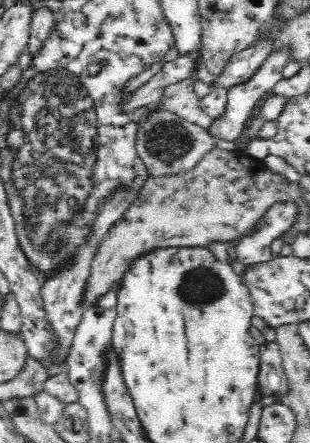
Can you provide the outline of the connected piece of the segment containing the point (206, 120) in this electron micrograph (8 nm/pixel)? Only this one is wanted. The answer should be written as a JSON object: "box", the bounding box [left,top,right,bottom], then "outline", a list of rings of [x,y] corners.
{"box":[160,77,214,128],"outline":[[[191,77],[168,86],[160,104],[178,117],[208,128],[214,119],[201,108],[201,98],[194,92],[193,81],[194,78]]]}

